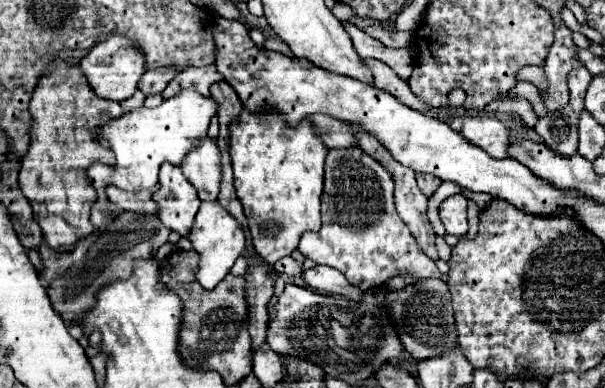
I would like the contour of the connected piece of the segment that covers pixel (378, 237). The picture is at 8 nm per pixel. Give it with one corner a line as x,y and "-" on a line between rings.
358,147
330,149
326,157
326,181
324,181
324,193
322,193
322,229
318,233
304,233
300,237
298,249
314,263
336,267
338,271
344,273
344,277
354,287
362,291
382,285
384,281
400,273
412,273
418,279
442,275
436,263
420,249
410,229
398,217
398,211
394,207
394,181
390,173
376,159
372,159
366,153
360,153

